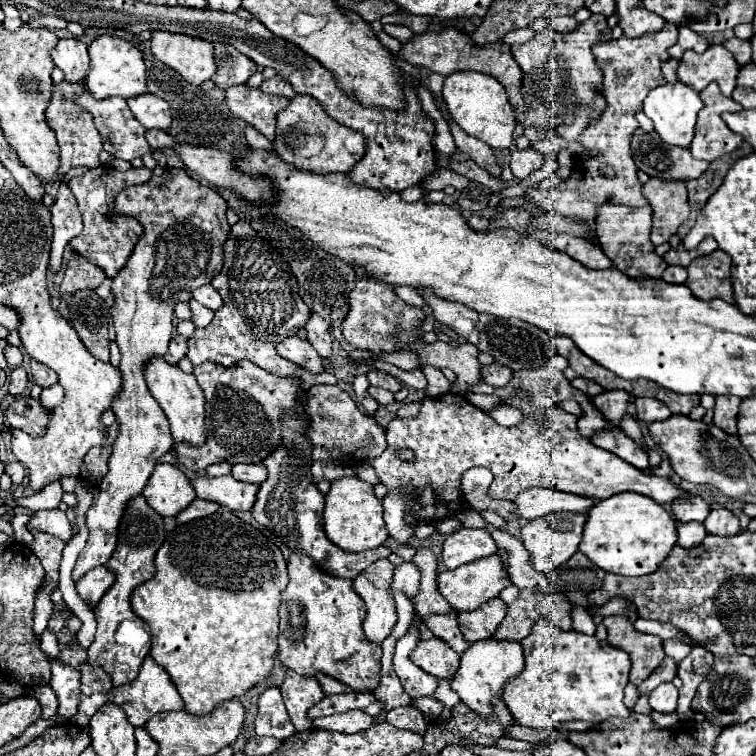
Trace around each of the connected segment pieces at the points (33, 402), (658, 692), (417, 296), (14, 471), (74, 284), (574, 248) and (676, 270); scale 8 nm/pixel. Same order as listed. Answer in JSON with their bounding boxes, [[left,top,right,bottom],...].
[[6,397,52,437],[650,683,678,713],[396,287,426,307],[6,461,26,485],[60,255,106,293],[550,233,612,269],[662,267,686,283]]

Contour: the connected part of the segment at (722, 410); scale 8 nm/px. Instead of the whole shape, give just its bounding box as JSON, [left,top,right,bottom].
[712,395,742,435]

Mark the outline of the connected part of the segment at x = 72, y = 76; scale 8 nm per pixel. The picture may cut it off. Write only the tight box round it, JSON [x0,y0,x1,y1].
[50,39,88,83]

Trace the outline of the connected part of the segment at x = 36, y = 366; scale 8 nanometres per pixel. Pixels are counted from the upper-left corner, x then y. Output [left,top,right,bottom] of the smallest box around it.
[30,359,58,387]

